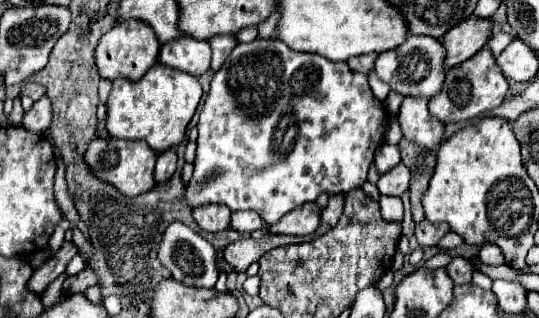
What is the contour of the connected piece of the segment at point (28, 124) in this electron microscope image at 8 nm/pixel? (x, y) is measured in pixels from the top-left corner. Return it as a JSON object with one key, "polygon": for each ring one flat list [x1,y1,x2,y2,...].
{"polygon":[[44,96,38,102,34,102,28,112,24,112,22,128,30,130,34,134,46,134,44,130,48,130,50,118,52,118,52,114,50,114,50,100]]}

